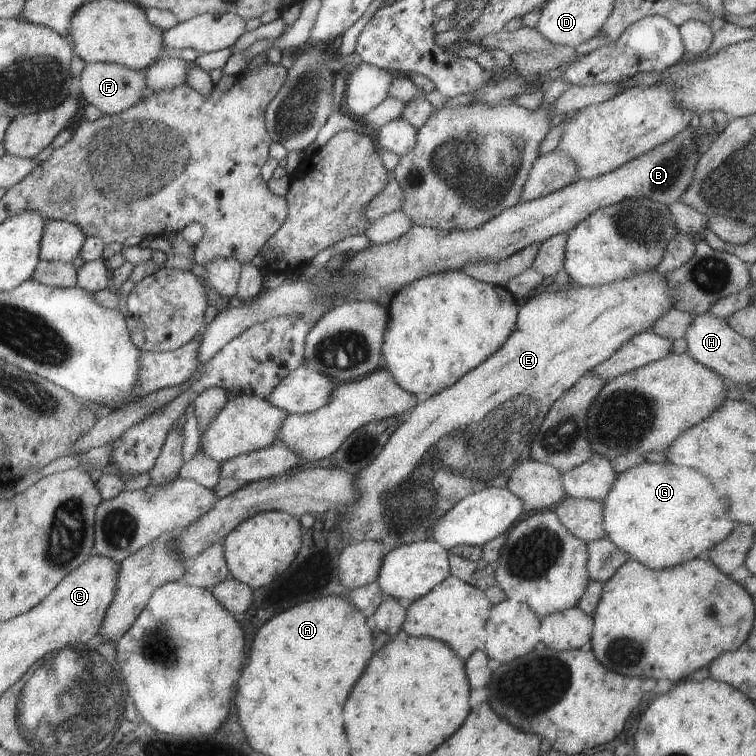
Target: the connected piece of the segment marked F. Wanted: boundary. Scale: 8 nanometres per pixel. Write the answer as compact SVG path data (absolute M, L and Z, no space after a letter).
M87 63L80 76L82 96L104 115L121 113L146 98L146 71L147 69L134 70L116 63Z

